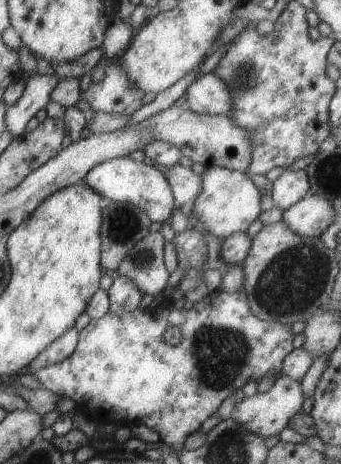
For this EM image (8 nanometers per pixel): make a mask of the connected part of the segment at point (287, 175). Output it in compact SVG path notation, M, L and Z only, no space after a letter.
M285 167L284 172L273 182L270 197L274 206L280 207L284 211L301 201L309 192L307 171L294 171L290 167Z

